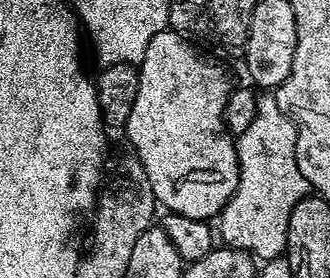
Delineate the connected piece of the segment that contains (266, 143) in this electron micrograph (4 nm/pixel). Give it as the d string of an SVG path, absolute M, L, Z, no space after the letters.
M275 94L257 98L256 116L250 127L235 140L240 176L236 192L220 210L218 235L227 246L242 249L257 260L278 259L288 246L288 226L294 205L302 201L310 188L296 160L296 127L292 118L278 109Z

